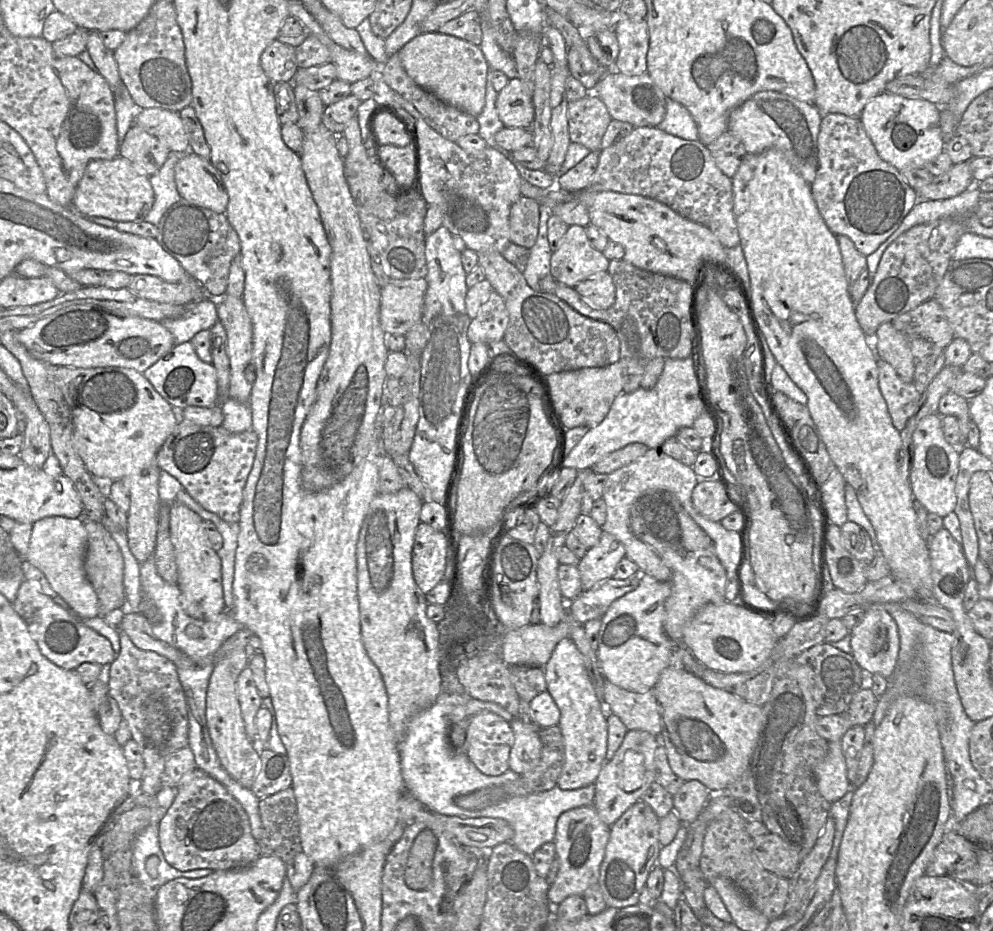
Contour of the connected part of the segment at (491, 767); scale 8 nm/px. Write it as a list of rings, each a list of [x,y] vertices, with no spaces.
[[[480,712],[466,723],[463,751],[488,776],[504,774],[514,744],[513,730],[505,719],[492,712]]]

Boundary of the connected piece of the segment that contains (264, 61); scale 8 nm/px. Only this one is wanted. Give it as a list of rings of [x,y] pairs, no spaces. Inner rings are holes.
[[[275,39],[263,51],[260,59],[261,67],[274,83],[292,82],[292,78],[299,68],[295,48],[293,45]]]

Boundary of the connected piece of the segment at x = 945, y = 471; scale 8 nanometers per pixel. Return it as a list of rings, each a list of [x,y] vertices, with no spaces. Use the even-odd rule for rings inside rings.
[[[939,414],[924,417],[913,432],[913,455],[909,480],[914,499],[920,502],[929,513],[945,517],[954,511],[957,502],[955,485],[960,453],[958,448],[945,440],[941,417],[943,416]]]

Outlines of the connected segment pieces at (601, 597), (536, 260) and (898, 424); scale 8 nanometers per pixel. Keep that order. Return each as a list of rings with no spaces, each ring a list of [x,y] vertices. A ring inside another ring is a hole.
[[[640,574],[624,580],[604,579],[590,590],[567,602],[567,611],[573,621],[585,624],[592,619],[601,619],[615,600],[634,591],[640,582]]]
[[[539,204],[537,239],[534,246],[529,249],[527,264],[522,272],[528,286],[537,292],[541,292],[539,281],[542,278],[551,275],[550,259],[552,252],[548,242],[547,223],[553,207],[554,206]]]
[[[877,359],[877,367],[880,392],[886,402],[893,426],[901,432],[914,416],[922,394],[918,392],[914,382],[903,382],[887,362]]]

